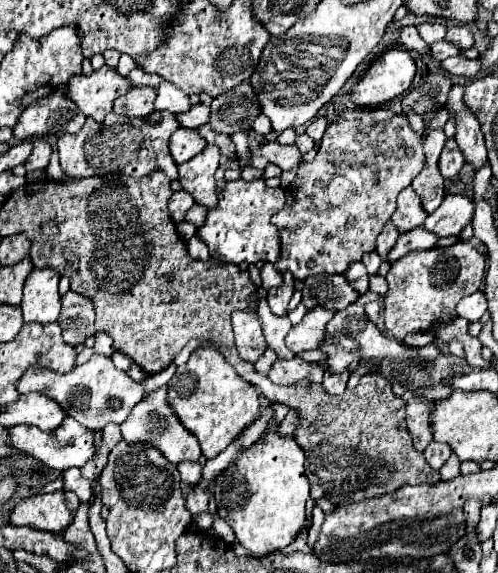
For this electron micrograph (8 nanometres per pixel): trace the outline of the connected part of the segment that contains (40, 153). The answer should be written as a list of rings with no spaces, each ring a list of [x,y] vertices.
[[[36,139],[30,157],[24,161],[26,171],[46,169],[46,165],[48,165],[48,161],[50,161],[50,155],[52,155],[52,147],[50,147],[50,143],[44,141],[44,139]]]

